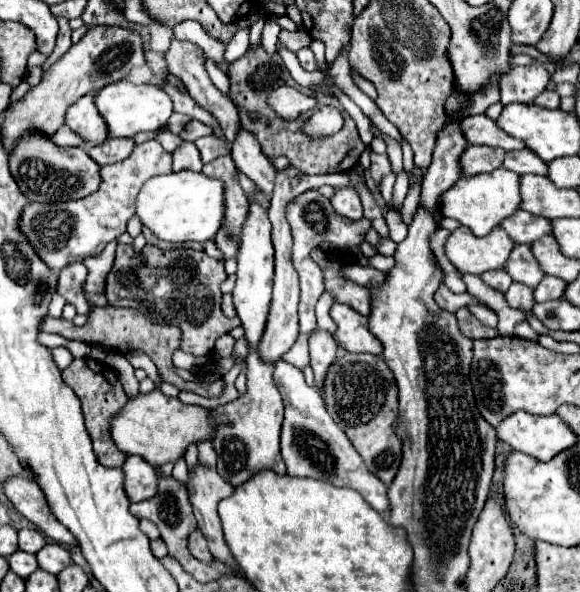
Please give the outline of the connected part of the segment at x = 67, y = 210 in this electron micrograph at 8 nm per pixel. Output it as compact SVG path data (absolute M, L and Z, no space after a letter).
M148 140L132 150L132 154L116 164L102 166L102 184L98 192L62 204L26 204L20 216L20 228L30 246L38 252L38 258L50 266L52 270L62 270L66 264L82 262L88 256L96 256L104 250L104 246L116 240L126 232L128 220L134 216L136 196L142 184L156 174L170 174L172 160L170 152L166 152L156 140Z

